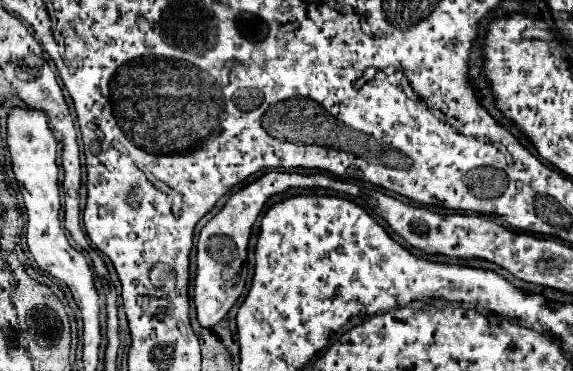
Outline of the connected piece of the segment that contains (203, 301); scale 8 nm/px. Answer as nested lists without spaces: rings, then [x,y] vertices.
[[[268,171],[262,177],[258,177],[256,181],[240,187],[236,193],[232,193],[228,197],[228,201],[224,203],[224,207],[202,227],[200,235],[198,235],[198,245],[196,245],[196,279],[194,279],[194,307],[196,307],[196,317],[198,323],[204,329],[214,327],[228,311],[230,307],[236,303],[236,299],[240,297],[244,283],[240,281],[240,271],[242,265],[246,261],[246,249],[248,249],[248,235],[250,229],[258,217],[258,213],[262,211],[264,203],[268,201],[270,195],[274,193],[282,193],[290,187],[302,187],[302,189],[312,189],[312,187],[320,187],[320,189],[334,189],[340,193],[346,193],[346,181],[332,177],[332,175],[324,175],[324,173],[314,173],[314,175],[306,175],[306,173],[288,173],[288,171]]]

